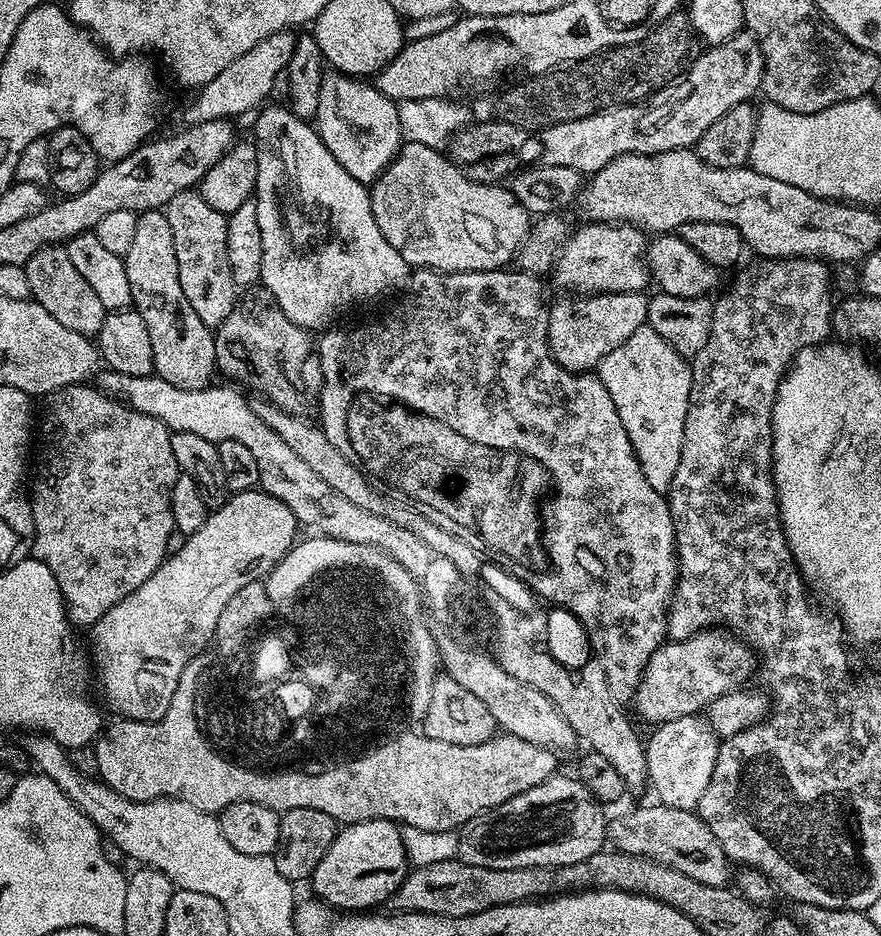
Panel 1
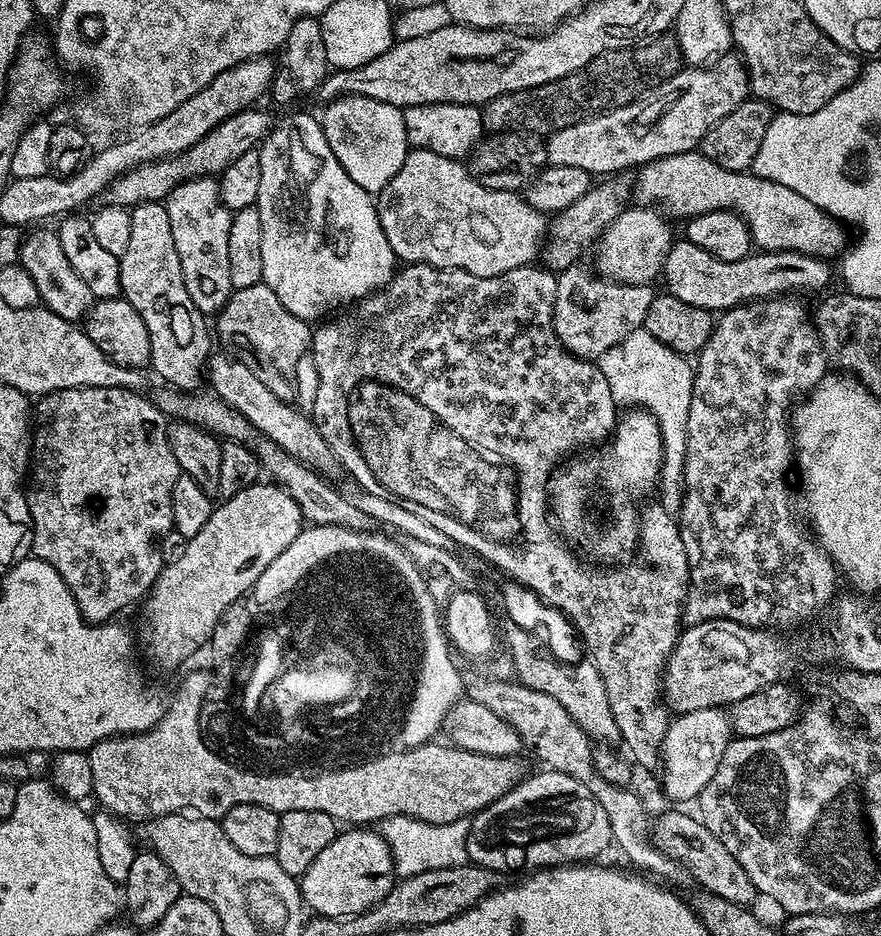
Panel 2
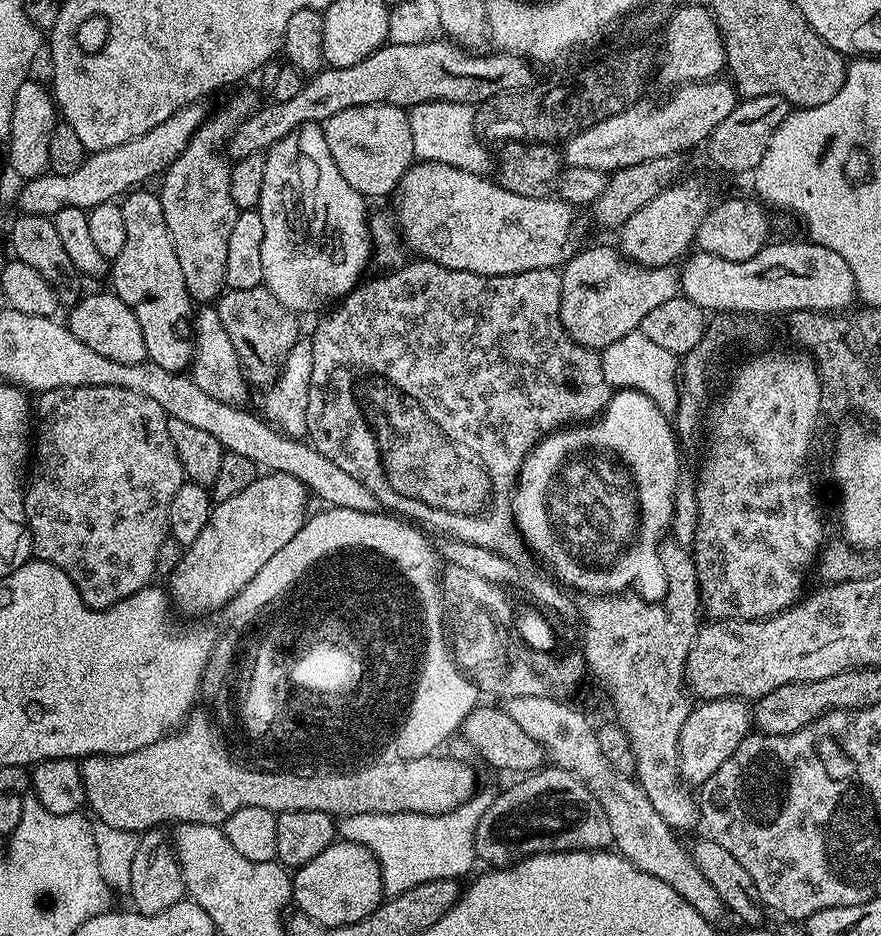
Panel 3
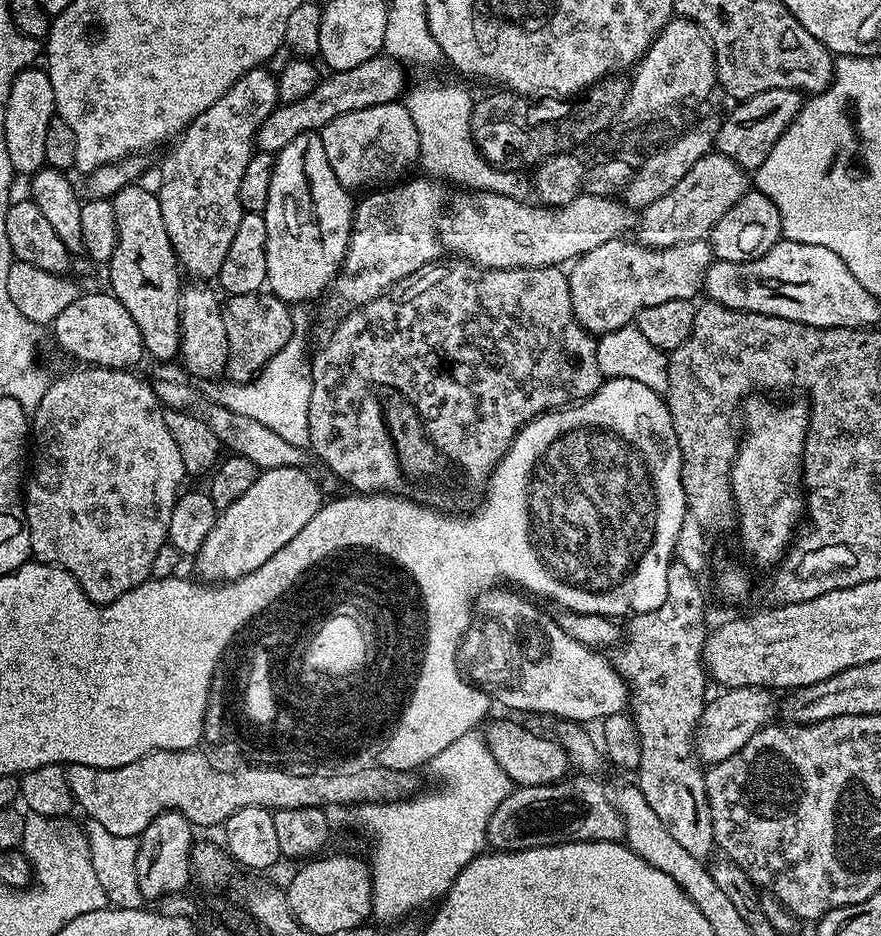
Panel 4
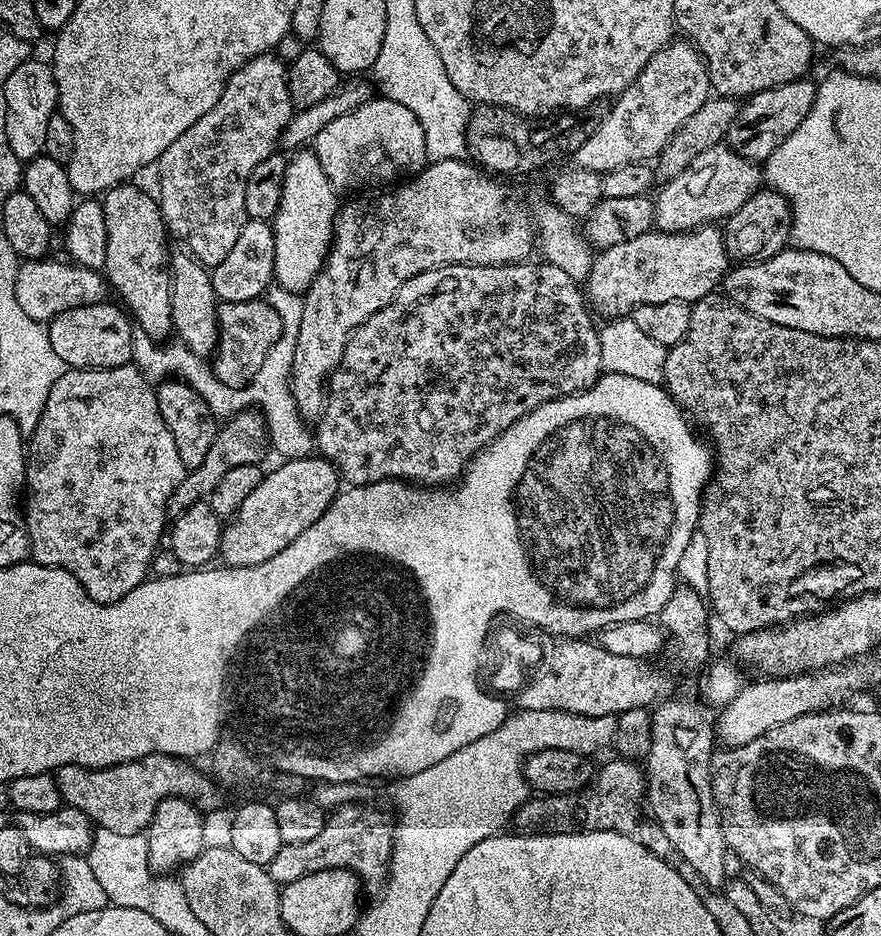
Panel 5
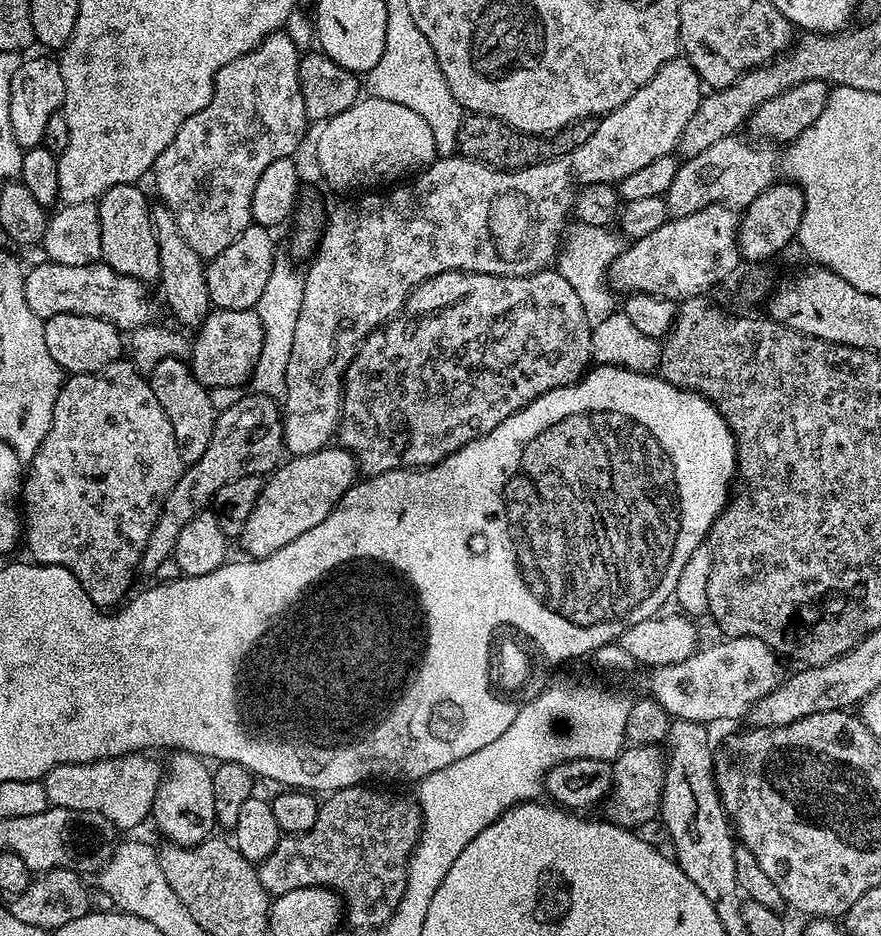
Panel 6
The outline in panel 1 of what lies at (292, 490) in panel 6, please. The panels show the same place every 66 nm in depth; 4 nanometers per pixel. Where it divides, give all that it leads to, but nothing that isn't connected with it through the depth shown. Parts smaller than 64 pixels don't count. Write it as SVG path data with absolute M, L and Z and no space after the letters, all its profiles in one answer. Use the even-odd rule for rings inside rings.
M263 490L231 493L221 508L211 509L206 522L188 537L186 546L178 554L165 558L162 566L158 566L134 594L122 598L118 606L110 606L91 629L90 656L94 661L95 679L96 676L100 679L100 688L104 691L103 703L108 703L117 717L126 720L163 719L182 670L197 659L195 656L207 644L209 647L213 643L214 625L220 610L242 590L242 586L267 577L273 566L292 549L297 539L296 531L298 525L294 514L290 514L290 506Z

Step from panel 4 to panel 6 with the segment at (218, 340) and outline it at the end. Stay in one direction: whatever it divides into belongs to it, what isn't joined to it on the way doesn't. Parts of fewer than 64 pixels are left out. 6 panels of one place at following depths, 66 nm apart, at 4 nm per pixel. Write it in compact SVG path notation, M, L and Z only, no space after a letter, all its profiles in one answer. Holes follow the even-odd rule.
M163 202L152 204L152 225L158 238L158 258L160 259L160 278L158 287L164 291L164 300L172 307L172 312L191 330L199 329L210 311L210 294L206 290L206 261L193 250L190 242L182 238L182 230L178 230L178 222L174 222L174 214Z

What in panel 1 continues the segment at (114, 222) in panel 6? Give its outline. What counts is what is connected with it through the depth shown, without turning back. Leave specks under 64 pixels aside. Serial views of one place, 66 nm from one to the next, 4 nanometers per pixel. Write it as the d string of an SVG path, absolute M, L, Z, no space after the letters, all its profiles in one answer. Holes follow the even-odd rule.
M163 211L141 212L136 218L134 243L124 257L126 279L130 281L132 308L146 322L146 330L150 330L150 346L154 346L154 372L170 386L178 386L178 390L202 390L213 383L212 372L217 371L213 329L207 328L194 314L186 293L182 291L182 282L178 282L178 258L174 254L174 230L170 230L170 222Z

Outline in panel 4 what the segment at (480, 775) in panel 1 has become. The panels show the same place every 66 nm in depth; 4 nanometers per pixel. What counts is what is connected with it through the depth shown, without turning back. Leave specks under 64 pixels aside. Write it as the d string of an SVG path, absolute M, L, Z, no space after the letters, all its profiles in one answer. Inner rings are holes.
M182 750L151 752L141 760L130 762L117 768L95 768L70 764L66 768L72 799L85 812L88 820L97 820L110 830L110 834L139 837L141 832L158 818L160 812L181 812L197 829L223 825L234 810L242 806L262 806L263 808L293 808L294 806L314 806L323 808L326 804L366 804L369 802L387 802L413 795L414 781L409 776L396 776L392 772L361 772L357 776L288 776L281 772L250 771L241 776L220 775L213 772L200 756L189 755Z

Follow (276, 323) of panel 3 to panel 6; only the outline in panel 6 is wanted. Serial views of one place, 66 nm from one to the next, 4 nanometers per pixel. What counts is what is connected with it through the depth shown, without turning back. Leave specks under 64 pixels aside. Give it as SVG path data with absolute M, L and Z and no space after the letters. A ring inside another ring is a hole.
M212 308L191 341L192 372L206 389L234 387L243 389L251 381L263 346L262 318L255 308L222 310Z

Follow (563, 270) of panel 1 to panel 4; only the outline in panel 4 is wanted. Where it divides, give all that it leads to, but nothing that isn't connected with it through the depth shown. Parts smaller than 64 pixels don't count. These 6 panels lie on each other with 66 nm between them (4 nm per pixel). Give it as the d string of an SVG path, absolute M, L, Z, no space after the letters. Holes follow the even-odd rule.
M713 150L694 162L686 178L682 178L670 194L642 209L638 216L639 243L647 248L670 248L703 240L711 232L714 222L718 222L718 218L722 218L722 214L726 214L726 210L730 210L730 206L734 206L734 202L741 200L749 191L749 173L730 162L730 158L721 152Z

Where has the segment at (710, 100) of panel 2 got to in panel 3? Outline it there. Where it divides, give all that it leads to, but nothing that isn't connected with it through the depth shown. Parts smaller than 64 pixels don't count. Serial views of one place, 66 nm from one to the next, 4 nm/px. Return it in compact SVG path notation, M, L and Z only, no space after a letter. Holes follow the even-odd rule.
M728 78L701 80L699 84L682 84L665 104L656 104L649 98L623 108L618 114L607 116L563 141L562 160L569 168L587 166L589 170L602 170L609 174L620 168L634 166L663 156L680 156L707 141L708 135L734 110L738 93Z

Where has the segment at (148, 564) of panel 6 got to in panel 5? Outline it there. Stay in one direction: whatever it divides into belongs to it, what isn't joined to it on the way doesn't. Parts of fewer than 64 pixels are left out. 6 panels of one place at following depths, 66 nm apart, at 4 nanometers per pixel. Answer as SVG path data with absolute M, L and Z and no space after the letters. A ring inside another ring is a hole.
M243 410L234 416L230 416L219 425L214 443L206 453L202 466L189 468L185 471L182 482L174 490L174 494L168 503L169 513L175 514L194 506L199 500L205 499L218 486L218 481L234 466L246 466L247 464L260 464L264 448L266 450L266 429L264 417L252 410Z

